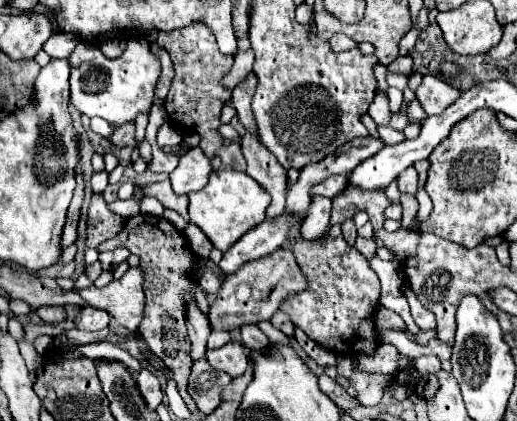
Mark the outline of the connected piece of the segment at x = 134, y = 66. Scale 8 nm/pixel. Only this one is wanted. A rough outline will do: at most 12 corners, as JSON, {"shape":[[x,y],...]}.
{"shape":[[131,39],[123,57],[77,43],[71,103],[115,127],[149,113],[159,59]]}

